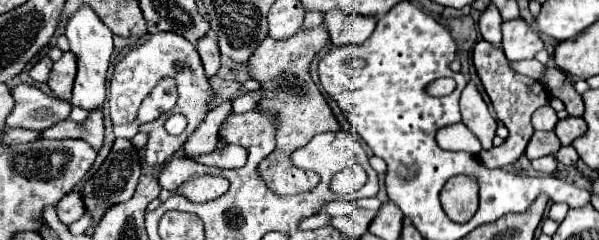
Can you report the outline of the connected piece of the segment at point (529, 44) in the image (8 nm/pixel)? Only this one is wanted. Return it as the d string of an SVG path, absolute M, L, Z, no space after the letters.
M521 17L503 23L503 51L509 61L533 59L541 49L543 41Z

